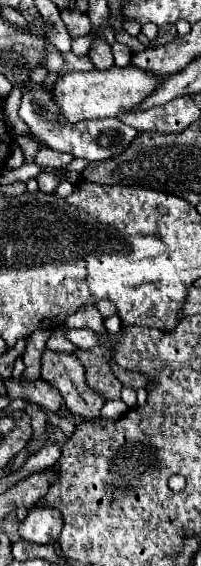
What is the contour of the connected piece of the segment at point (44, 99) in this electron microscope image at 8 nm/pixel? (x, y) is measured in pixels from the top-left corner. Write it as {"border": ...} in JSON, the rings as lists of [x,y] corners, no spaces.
{"border":[[[28,82],[28,86],[22,92],[22,104],[20,104],[20,120],[28,126],[30,134],[40,140],[42,146],[56,152],[68,152],[74,158],[98,162],[122,154],[122,150],[126,150],[130,142],[136,138],[138,130],[122,124],[118,118],[86,120],[86,122],[76,122],[74,126],[70,126],[70,122],[62,122],[62,118],[58,118],[58,110],[54,110],[54,100],[50,98],[50,90],[52,88],[46,88],[42,84]]]}

